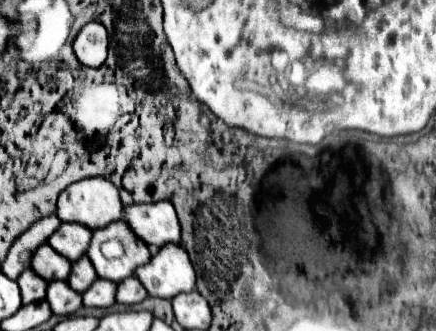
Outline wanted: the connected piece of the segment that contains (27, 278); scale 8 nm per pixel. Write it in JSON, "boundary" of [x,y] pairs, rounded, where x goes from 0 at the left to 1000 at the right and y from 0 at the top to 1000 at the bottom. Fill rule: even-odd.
{"boundary":[[[57,813],[57,819],[44,831],[39,855],[44,855],[44,867],[48,867],[53,915],[76,915],[76,909],[103,903],[103,867],[108,867],[108,849],[103,849],[99,837],[89,837],[80,819]]]}

